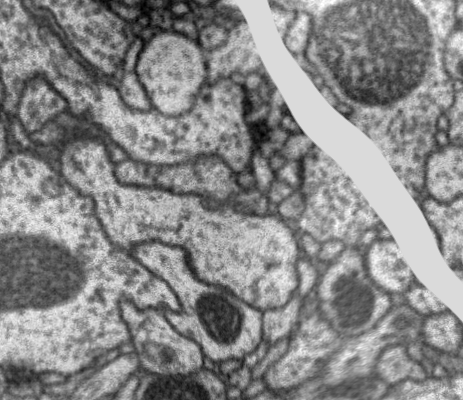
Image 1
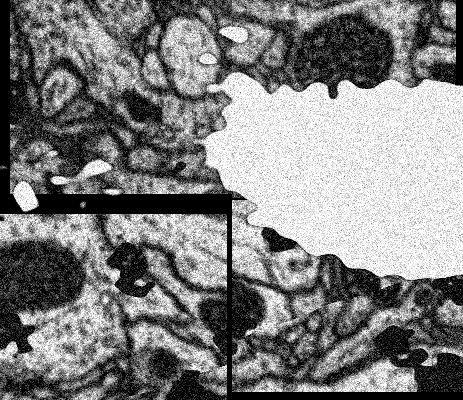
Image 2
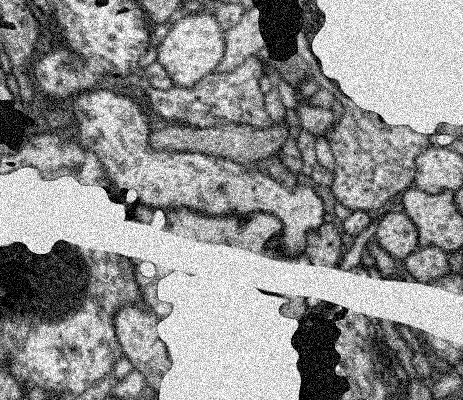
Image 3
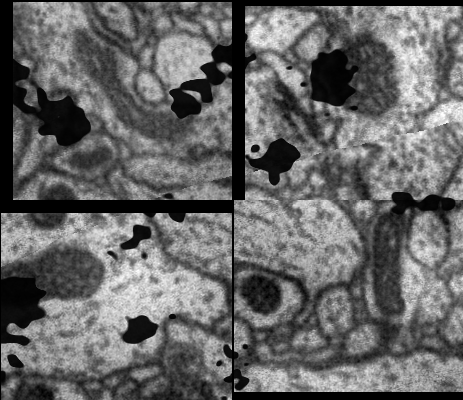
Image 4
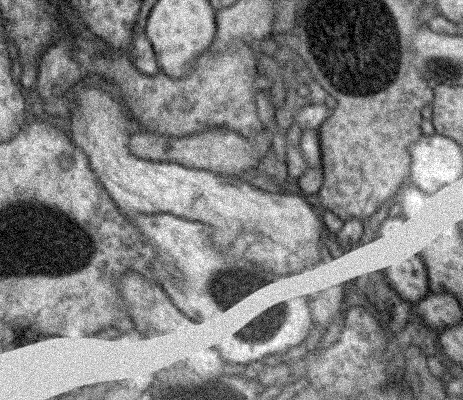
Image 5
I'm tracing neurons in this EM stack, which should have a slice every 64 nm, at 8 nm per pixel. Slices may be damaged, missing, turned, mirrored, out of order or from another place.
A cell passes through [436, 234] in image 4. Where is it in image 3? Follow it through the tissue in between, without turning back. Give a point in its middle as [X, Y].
[396, 232]

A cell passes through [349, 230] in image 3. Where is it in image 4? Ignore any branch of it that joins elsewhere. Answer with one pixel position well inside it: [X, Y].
[364, 209]

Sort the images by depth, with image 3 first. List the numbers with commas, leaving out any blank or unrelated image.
3, 5, 1, 2, 4

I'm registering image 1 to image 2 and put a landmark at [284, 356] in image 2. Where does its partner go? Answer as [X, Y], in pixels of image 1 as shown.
[230, 382]

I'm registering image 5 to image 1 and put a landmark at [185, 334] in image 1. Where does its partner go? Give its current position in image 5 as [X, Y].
[194, 318]

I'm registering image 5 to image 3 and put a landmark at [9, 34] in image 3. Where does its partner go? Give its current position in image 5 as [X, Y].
[19, 25]

